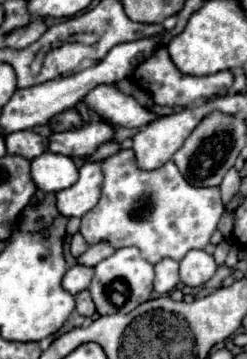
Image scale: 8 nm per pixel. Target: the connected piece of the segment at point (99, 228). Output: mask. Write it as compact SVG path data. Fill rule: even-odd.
M120 150L102 160L102 196L98 204L82 216L80 234L88 246L106 242L112 248L136 246L142 258L158 264L164 258L180 262L188 250L204 250L224 212L218 188L198 188L188 184L174 162L156 170L140 170L132 150Z

